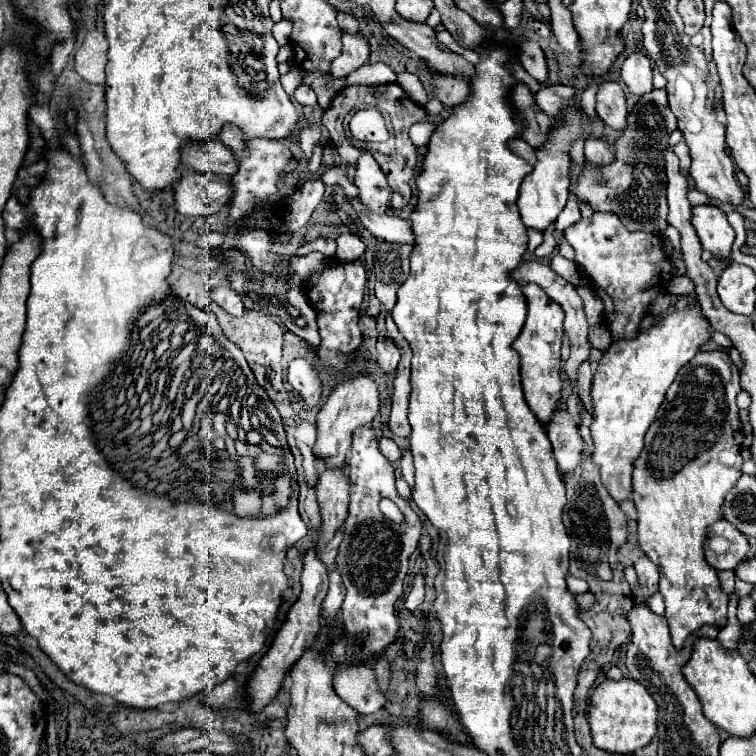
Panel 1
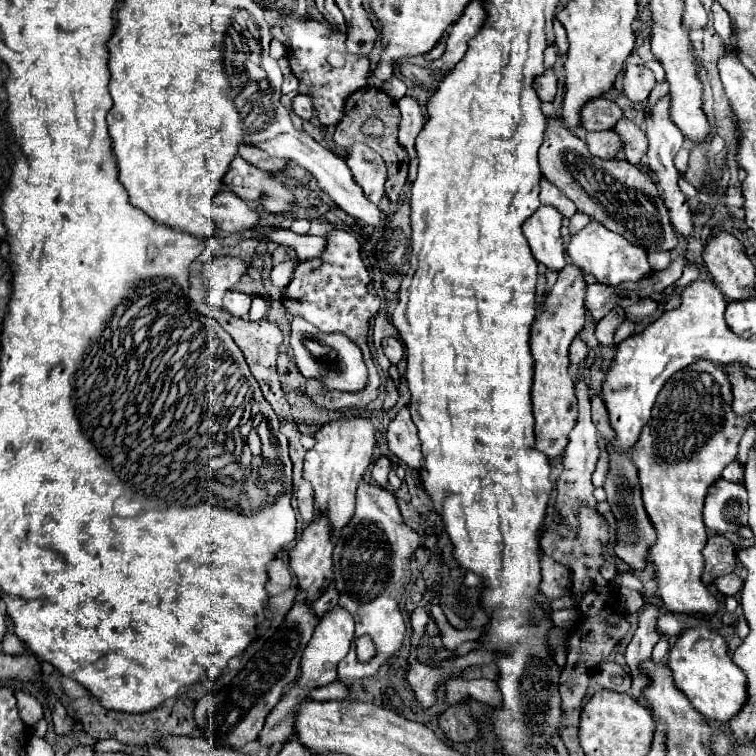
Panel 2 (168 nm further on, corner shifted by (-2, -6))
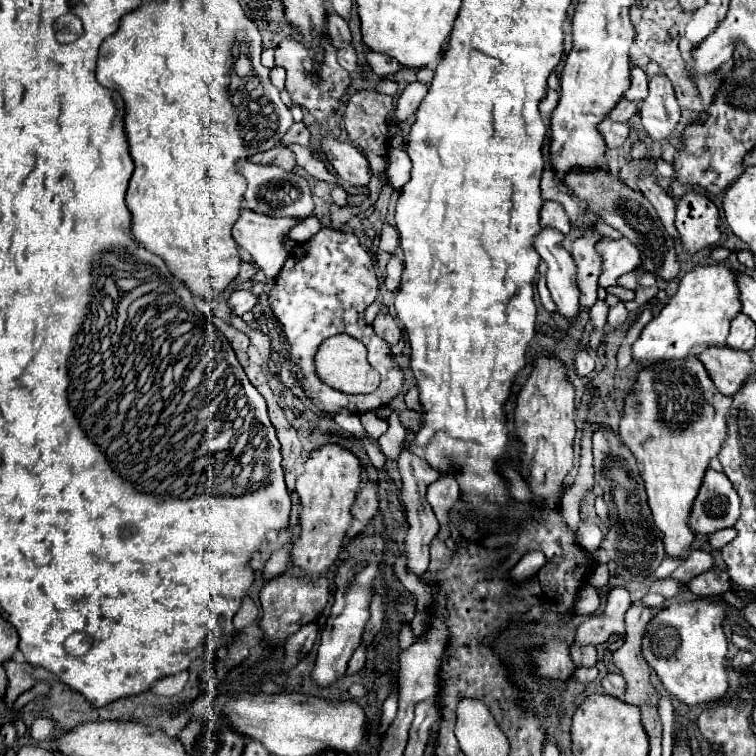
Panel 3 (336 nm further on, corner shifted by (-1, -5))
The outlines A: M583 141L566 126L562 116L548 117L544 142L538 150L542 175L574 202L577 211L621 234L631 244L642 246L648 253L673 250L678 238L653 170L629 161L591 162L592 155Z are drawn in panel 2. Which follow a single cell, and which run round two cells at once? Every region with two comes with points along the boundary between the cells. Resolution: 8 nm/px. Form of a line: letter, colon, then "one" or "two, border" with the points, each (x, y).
A: one

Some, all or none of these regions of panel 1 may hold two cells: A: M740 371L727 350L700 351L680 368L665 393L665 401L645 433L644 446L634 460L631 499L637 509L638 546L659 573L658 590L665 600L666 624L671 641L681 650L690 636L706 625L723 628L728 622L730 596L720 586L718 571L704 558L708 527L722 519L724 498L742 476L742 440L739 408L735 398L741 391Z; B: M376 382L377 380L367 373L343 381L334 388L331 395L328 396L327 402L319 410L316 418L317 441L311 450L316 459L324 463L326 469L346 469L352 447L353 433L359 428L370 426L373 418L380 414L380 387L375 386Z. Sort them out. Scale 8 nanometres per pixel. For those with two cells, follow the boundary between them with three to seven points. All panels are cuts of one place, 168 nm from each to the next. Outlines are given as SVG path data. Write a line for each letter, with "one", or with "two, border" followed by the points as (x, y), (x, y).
A: one
B: one

